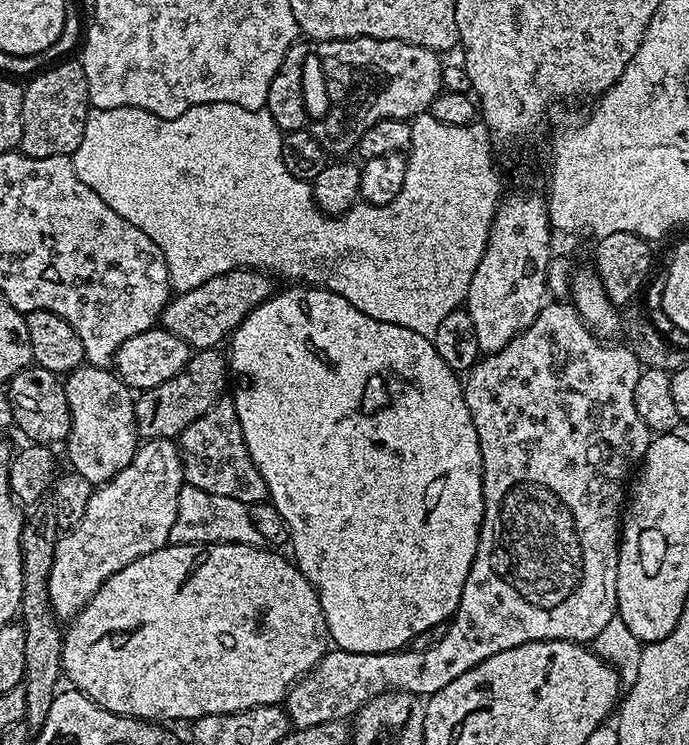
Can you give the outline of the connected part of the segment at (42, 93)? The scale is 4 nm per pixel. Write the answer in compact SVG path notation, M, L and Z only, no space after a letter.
M65 58L35 73L23 89L19 151L30 158L71 157L78 150L78 142L82 142L90 111L84 67L79 59Z

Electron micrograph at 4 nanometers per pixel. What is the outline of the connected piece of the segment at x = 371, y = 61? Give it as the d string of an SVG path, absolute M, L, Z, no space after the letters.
M359 36L353 40L325 40L319 45L320 68L324 71L324 88L332 95L332 105L324 120L311 125L310 131L316 141L324 147L325 153L336 158L347 157L355 149L356 143L374 126L383 120L407 120L427 113L434 98L442 91L440 73L442 60L429 48L407 44L401 40L379 40L369 36Z

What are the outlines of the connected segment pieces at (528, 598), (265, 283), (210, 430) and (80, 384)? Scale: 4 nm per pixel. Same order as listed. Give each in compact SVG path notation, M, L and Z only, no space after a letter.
M548 302L540 309L538 318L525 332L519 332L502 350L489 352L467 373L463 381L464 401L470 410L470 418L474 418L474 430L478 430L478 446L482 450L482 474L484 475L484 521L480 527L478 550L474 554L474 562L470 566L470 574L466 578L466 586L462 590L460 604L456 607L456 615L451 617L446 636L442 642L430 646L428 650L417 653L409 650L399 652L342 652L329 650L316 663L308 675L297 680L286 697L286 711L289 721L296 728L318 726L318 722L331 720L348 720L355 717L360 707L367 700L380 696L383 692L409 692L421 698L434 695L442 686L450 686L454 678L466 674L478 662L486 662L494 654L502 650L510 650L514 646L522 646L535 640L575 640L577 642L595 641L596 635L618 615L616 610L616 583L618 582L618 558L620 557L620 541L622 539L622 509L626 504L626 484L624 479L628 471L641 463L648 449L648 443L654 434L638 418L638 410L634 406L634 385L642 371L639 358L631 348L620 342L605 342L595 332L591 332L584 319L568 302Z
M235 268L226 274L210 278L210 282L202 282L202 286L194 286L194 290L173 295L159 323L182 342L188 344L189 349L215 348L223 345L251 312L268 297L273 295L273 277L254 268Z
M221 398L202 418L198 418L179 436L178 447L184 463L185 485L206 490L206 494L222 494L222 498L238 498L243 504L263 504L268 500L268 487L258 474L242 438L236 407L231 399Z
M90 363L67 373L64 389L72 415L66 441L71 471L82 474L93 486L102 485L130 466L138 447L133 389L115 371L95 368Z

